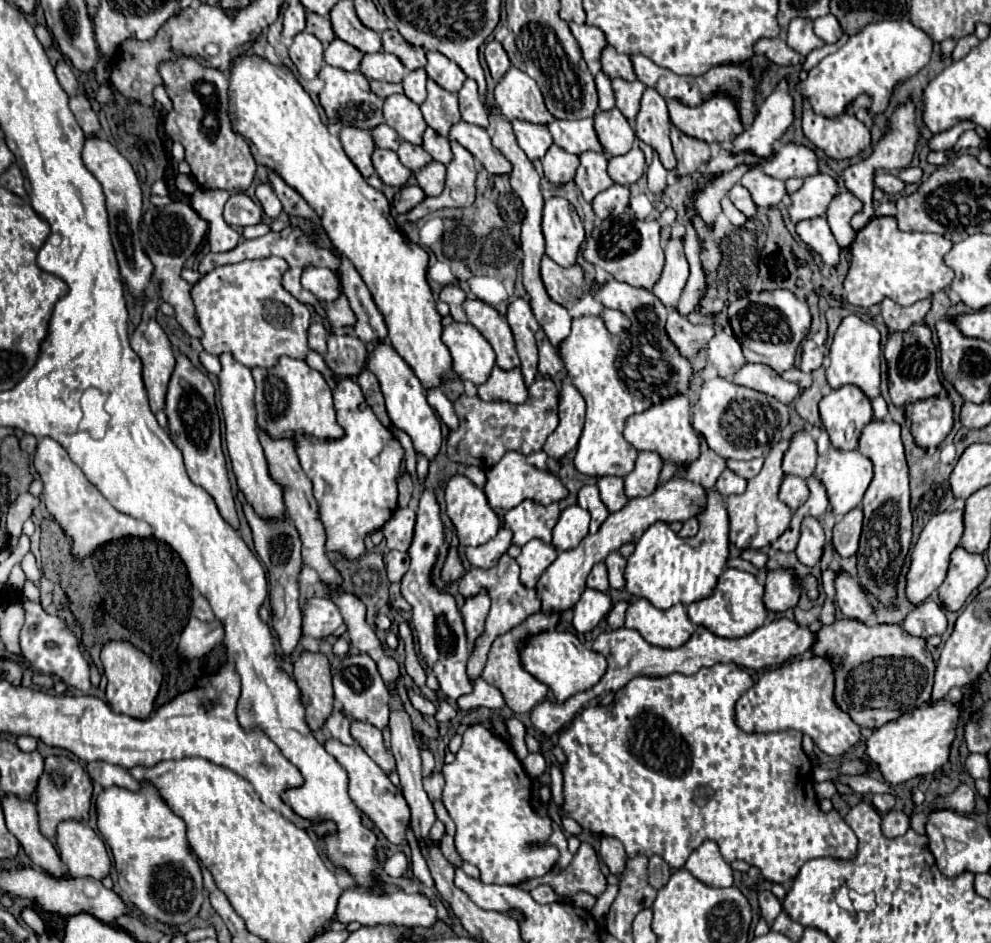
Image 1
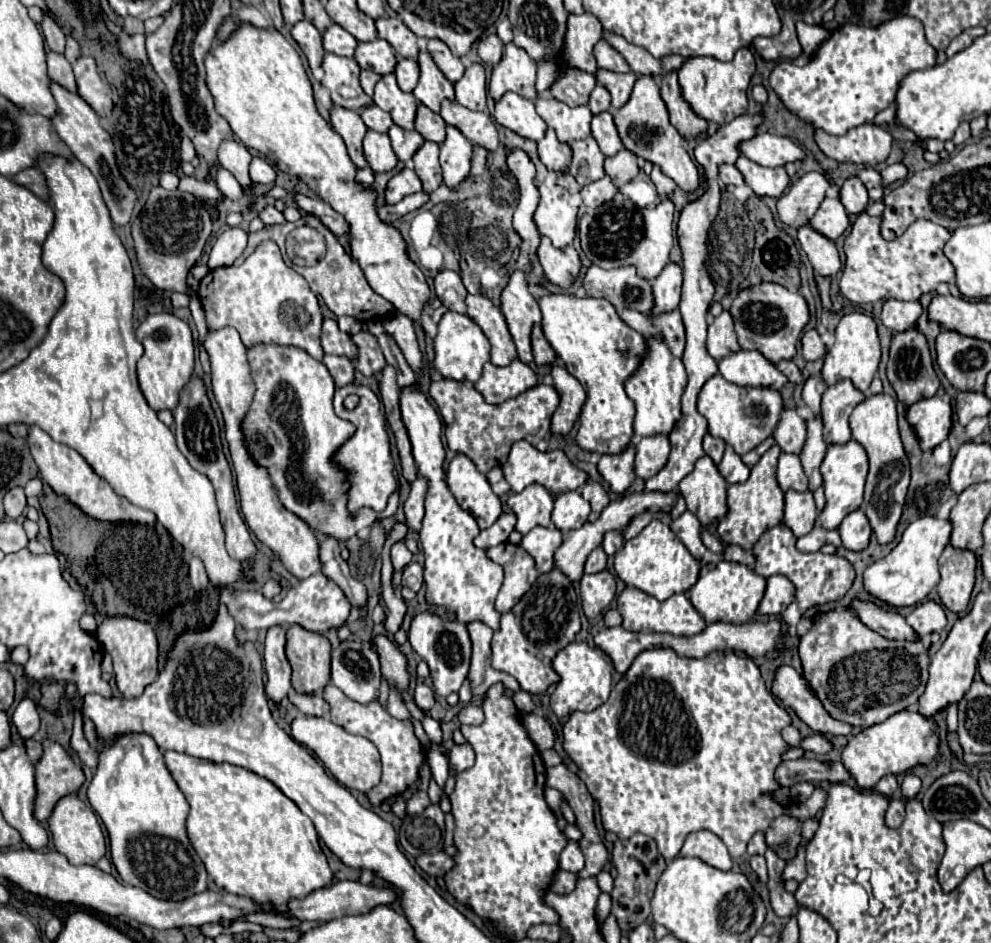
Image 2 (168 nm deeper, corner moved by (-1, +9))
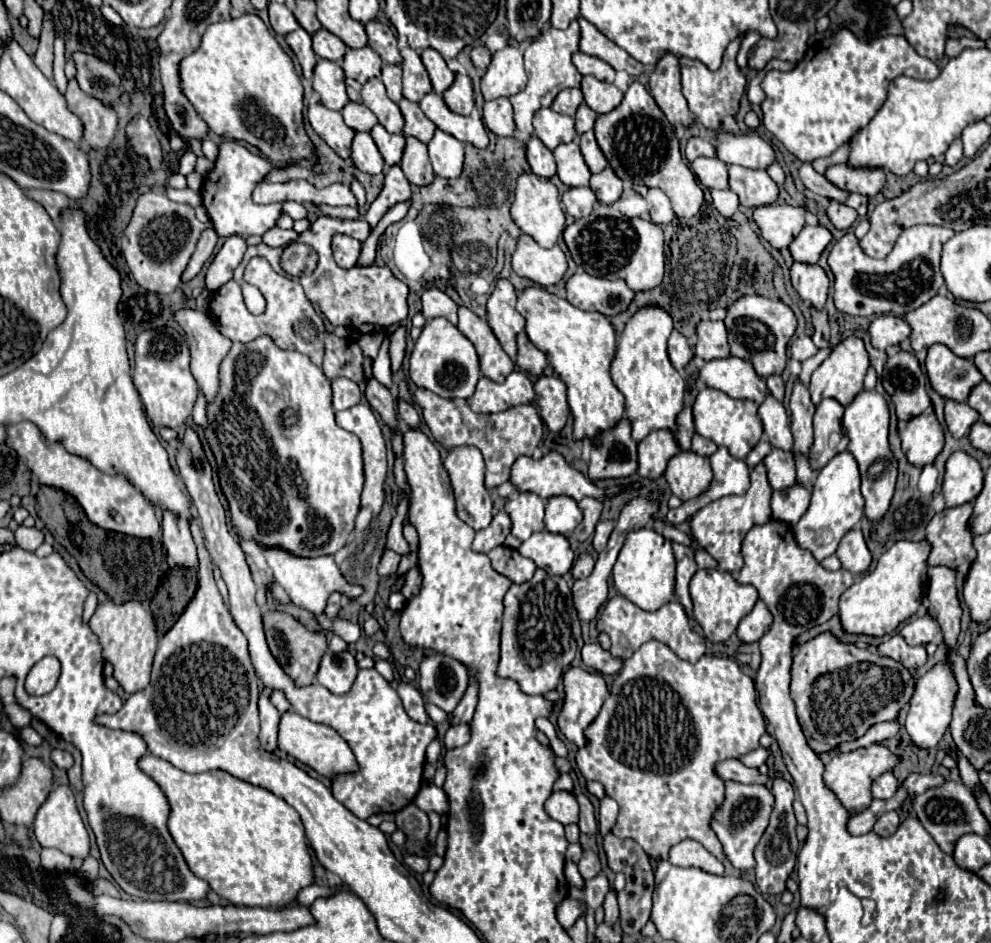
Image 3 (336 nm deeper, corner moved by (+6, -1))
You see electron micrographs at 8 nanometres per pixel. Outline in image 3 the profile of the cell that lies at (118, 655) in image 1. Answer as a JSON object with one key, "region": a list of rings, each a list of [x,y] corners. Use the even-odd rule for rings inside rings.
{"region":[[[104,599],[102,603],[98,603],[88,625],[100,637],[104,659],[114,665],[114,677],[124,687],[124,691],[126,693],[142,691],[150,683],[150,667],[158,643],[156,619],[150,607],[142,601],[132,601],[132,599],[120,605],[114,603],[112,599]]]}

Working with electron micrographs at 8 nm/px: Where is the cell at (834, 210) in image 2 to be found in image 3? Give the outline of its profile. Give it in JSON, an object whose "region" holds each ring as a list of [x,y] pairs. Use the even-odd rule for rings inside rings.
{"region":[[[806,225],[790,243],[790,253],[798,263],[816,263],[824,247],[832,241],[832,233],[822,225]]]}

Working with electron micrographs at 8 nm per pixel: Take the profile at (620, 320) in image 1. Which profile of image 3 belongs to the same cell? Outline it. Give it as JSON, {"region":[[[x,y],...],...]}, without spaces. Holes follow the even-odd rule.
{"region":[[[676,329],[672,331],[672,335],[668,339],[668,355],[670,355],[672,365],[678,371],[684,371],[684,367],[694,359],[694,349],[690,347],[688,339],[682,333],[678,333]]]}

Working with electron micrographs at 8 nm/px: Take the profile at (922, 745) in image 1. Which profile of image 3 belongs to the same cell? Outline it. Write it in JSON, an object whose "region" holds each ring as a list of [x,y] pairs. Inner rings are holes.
{"region":[[[870,745],[866,749],[856,749],[850,753],[836,753],[832,759],[826,761],[826,771],[824,771],[824,783],[826,787],[838,797],[838,801],[854,813],[862,813],[870,807],[872,793],[870,785],[872,781],[882,775],[884,771],[892,771],[892,767],[898,763],[896,755],[892,755],[884,745]]]}

